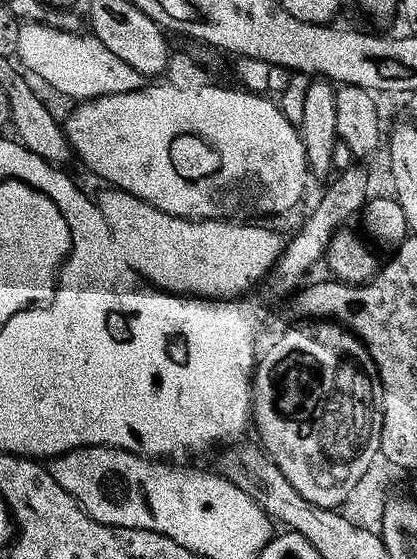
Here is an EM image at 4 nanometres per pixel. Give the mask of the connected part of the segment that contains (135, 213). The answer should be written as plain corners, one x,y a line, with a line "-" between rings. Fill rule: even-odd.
103,189
97,195
97,202
109,229
113,229
116,241
123,246
123,252
131,266
147,282
173,295
186,295
200,299
234,299
242,296
250,287
255,287
263,278
268,278
279,254
285,246
284,236
275,231
259,227
242,227
242,222
231,219
182,219
169,213
161,213
153,205
133,197
128,191

